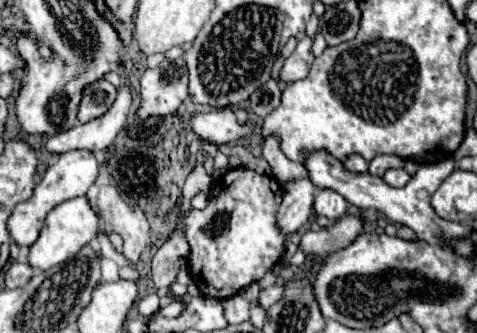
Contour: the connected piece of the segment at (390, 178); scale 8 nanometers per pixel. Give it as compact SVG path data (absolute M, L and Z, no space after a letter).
M389 169L385 175L383 175L383 181L389 183L391 187L403 187L407 185L407 181L411 181L413 175L409 175L405 169Z

